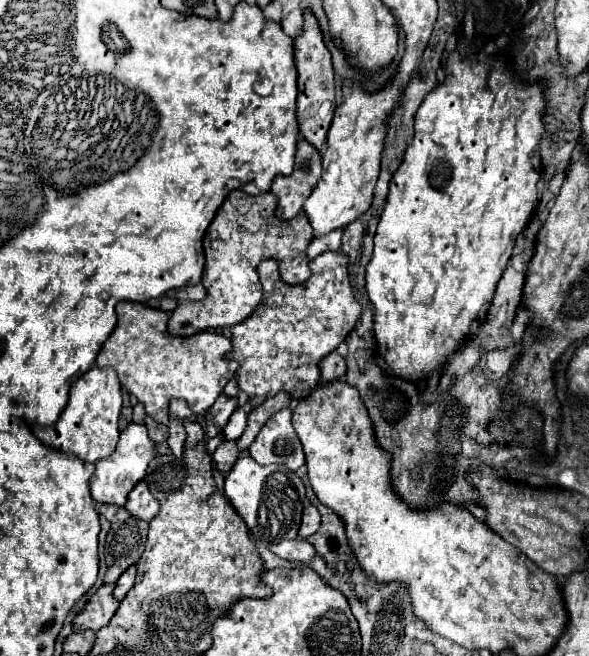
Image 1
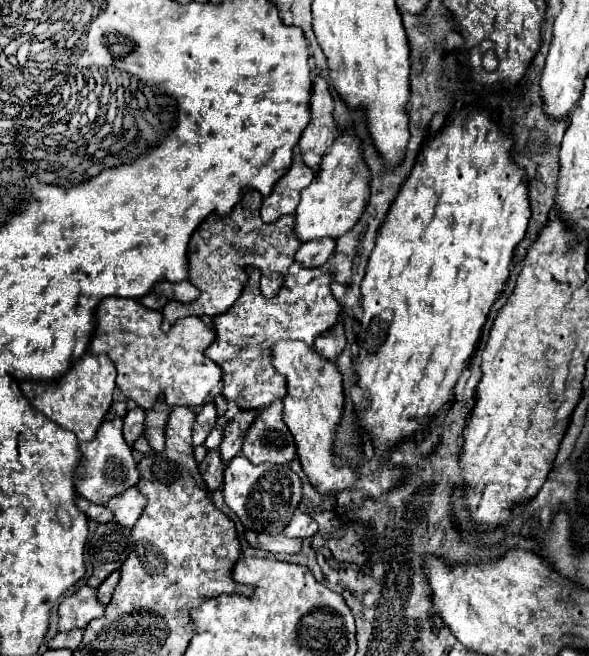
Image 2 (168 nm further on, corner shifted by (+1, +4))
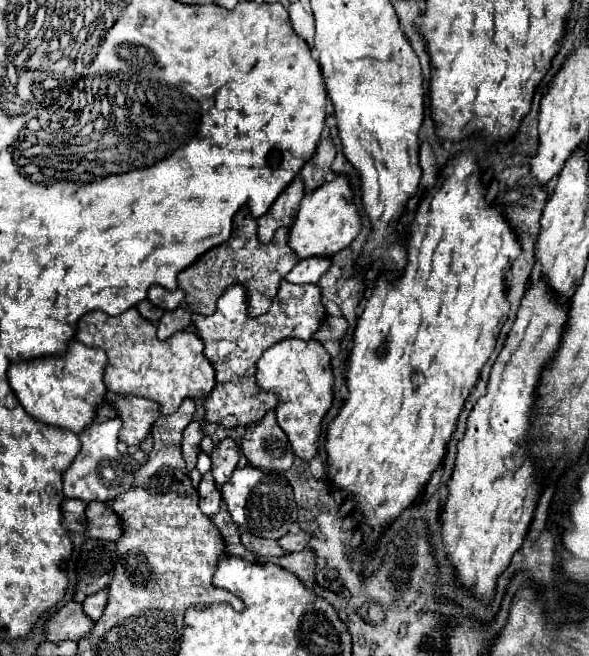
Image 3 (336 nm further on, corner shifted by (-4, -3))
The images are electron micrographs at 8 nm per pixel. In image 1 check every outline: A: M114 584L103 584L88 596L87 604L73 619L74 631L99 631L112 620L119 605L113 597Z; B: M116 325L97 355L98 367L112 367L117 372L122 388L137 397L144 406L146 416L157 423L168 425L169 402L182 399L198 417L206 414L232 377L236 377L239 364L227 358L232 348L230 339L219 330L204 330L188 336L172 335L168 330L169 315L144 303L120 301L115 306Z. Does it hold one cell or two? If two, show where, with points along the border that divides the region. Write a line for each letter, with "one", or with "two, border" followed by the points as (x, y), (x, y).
A: one
B: one

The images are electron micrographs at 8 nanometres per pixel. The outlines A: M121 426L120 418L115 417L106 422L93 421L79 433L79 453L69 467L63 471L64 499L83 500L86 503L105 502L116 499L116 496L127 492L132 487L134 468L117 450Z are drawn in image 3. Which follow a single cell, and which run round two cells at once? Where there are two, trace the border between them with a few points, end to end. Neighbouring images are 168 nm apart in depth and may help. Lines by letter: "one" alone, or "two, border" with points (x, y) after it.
A: one

